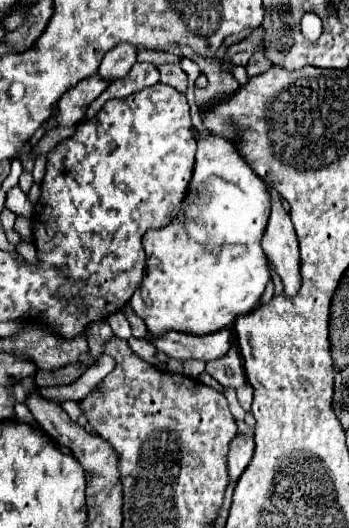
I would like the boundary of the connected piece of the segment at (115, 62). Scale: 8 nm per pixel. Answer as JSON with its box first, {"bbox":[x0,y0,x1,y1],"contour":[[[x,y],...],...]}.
{"bbox":[98,42,138,80],"contour":[[[128,42],[116,44],[116,48],[108,50],[108,54],[104,56],[104,62],[100,64],[98,74],[104,78],[110,78],[110,80],[126,76],[130,72],[132,64],[136,62],[136,52],[138,52],[138,48]]]}

